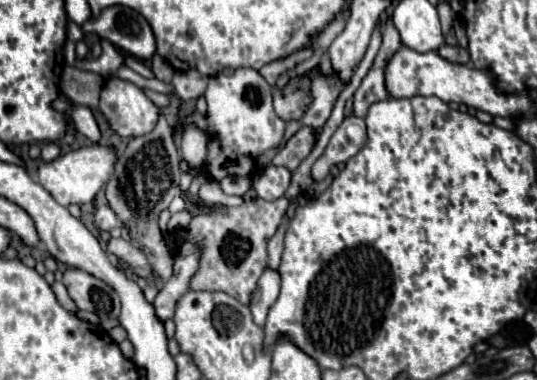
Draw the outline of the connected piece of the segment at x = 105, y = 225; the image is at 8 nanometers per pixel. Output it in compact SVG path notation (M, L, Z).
M110 205L98 207L98 211L96 211L96 221L94 221L94 223L96 223L98 229L104 229L104 231L110 231L110 229L114 229L114 227L120 225L118 215L114 215L114 211L112 211Z

